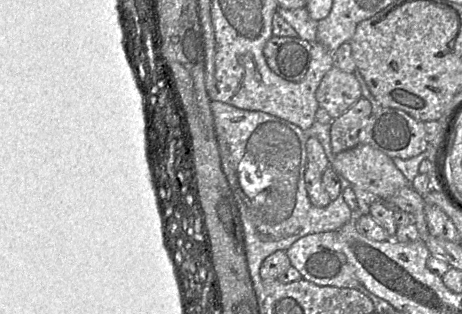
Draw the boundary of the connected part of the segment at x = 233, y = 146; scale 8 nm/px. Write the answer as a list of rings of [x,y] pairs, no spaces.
[[[213,101],[215,132],[219,146],[221,167],[238,204],[244,231],[244,251],[248,270],[256,292],[262,296],[260,268],[263,262],[277,251],[286,251],[300,238],[328,231],[337,231],[353,221],[354,213],[341,194],[326,207],[318,208],[309,199],[305,184],[307,167],[306,142],[308,131],[299,126],[261,111],[250,111]]]

